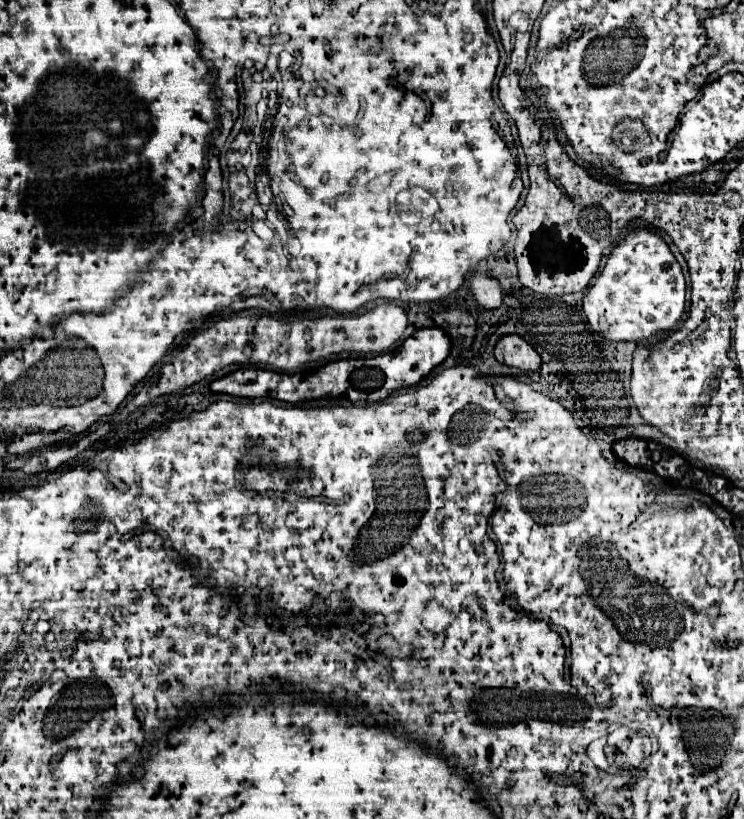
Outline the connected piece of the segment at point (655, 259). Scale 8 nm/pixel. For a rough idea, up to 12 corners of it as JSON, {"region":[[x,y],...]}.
{"region":[[634,231],[583,297],[593,331],[643,341],[677,325],[685,277]]}

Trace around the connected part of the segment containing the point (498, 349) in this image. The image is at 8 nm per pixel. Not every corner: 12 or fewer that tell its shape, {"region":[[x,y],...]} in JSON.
{"region":[[519,335],[495,345],[495,359],[509,367],[541,367],[539,353]]}

